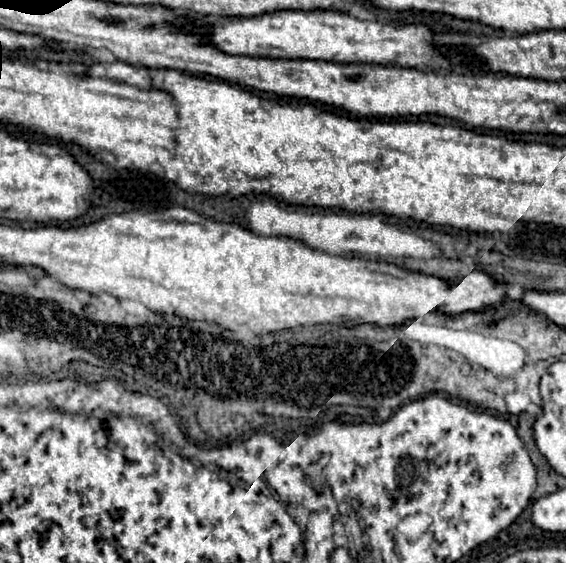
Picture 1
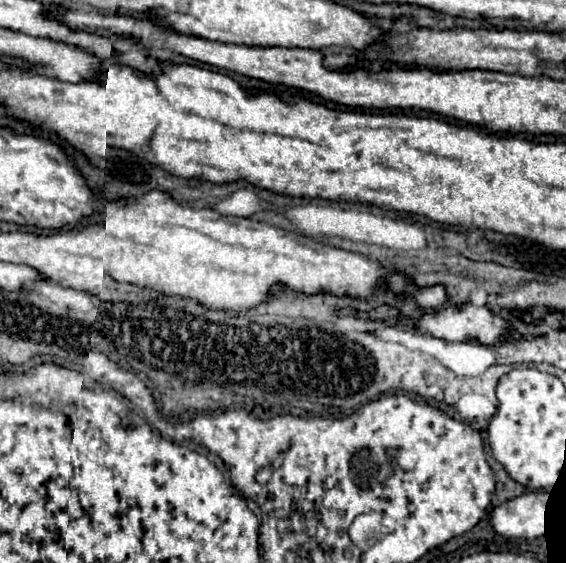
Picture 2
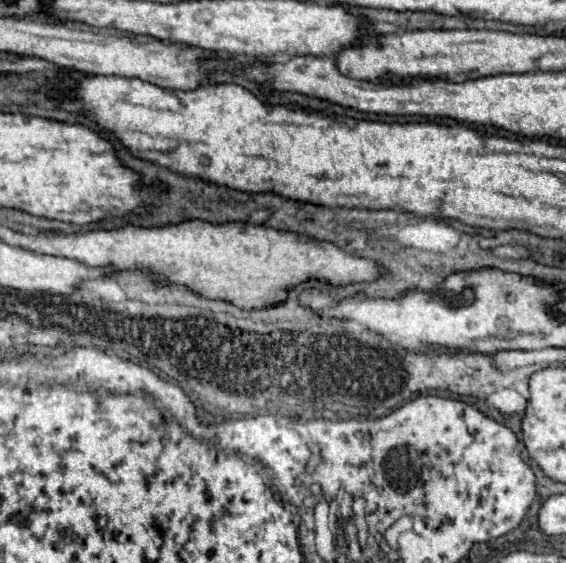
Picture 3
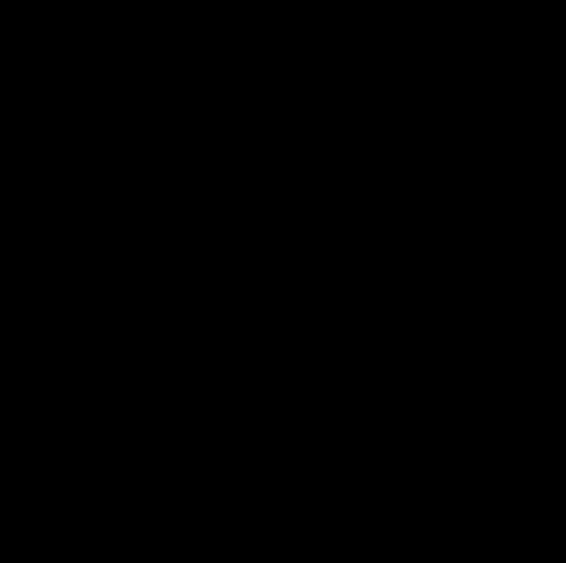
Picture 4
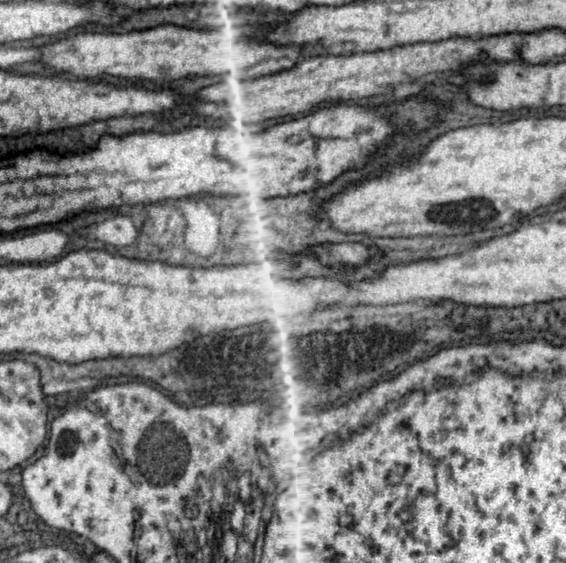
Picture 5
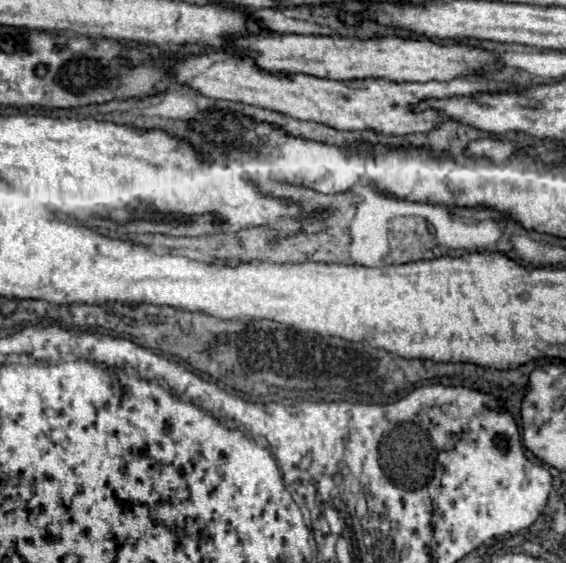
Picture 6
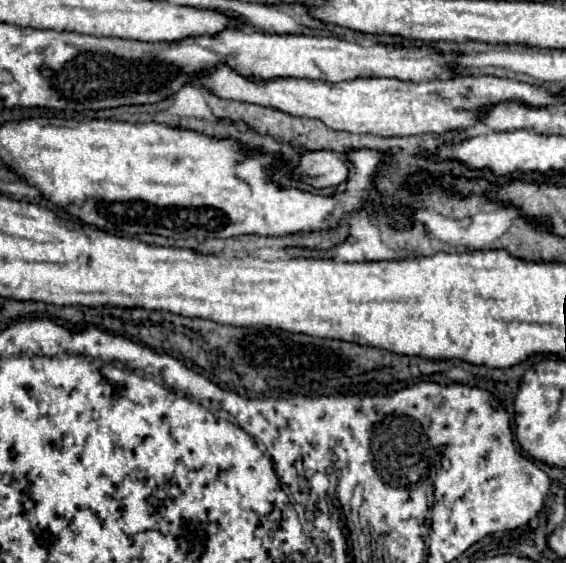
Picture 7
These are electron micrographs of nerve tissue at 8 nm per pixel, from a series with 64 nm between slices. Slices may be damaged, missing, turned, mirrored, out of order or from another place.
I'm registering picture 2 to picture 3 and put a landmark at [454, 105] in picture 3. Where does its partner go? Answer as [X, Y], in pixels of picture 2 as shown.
[430, 102]

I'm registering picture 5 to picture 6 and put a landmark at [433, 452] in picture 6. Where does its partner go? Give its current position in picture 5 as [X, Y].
[136, 447]

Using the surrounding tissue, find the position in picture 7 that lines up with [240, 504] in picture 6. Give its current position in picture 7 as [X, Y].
[235, 504]

